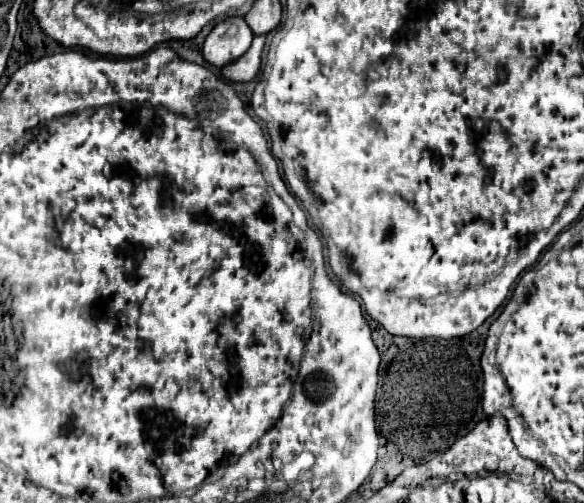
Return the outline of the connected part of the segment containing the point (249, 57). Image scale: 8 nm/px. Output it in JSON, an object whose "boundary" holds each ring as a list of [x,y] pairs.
{"boundary":[[[264,34],[254,36],[252,46],[246,50],[246,54],[242,54],[238,60],[234,60],[234,62],[230,62],[230,64],[226,64],[222,68],[224,78],[228,78],[232,82],[248,82],[248,80],[252,80],[260,70],[260,56],[262,56],[264,40],[266,40]]]}

